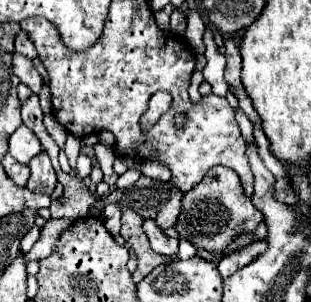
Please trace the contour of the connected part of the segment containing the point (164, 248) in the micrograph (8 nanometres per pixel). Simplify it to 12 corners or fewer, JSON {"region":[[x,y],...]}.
{"region":[[152,220],[142,222],[150,246],[158,254],[178,252],[178,238],[164,234]]}

